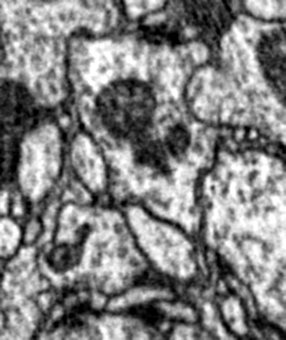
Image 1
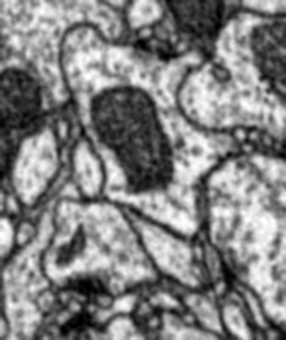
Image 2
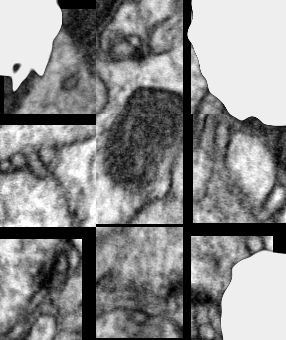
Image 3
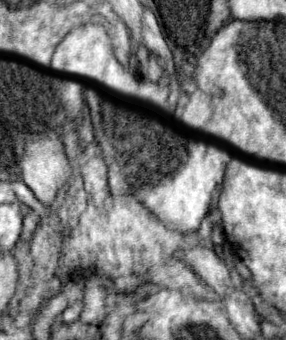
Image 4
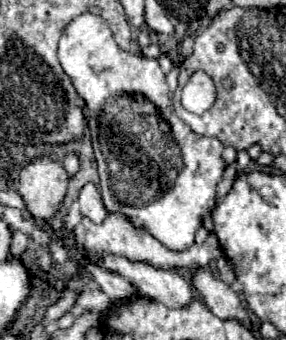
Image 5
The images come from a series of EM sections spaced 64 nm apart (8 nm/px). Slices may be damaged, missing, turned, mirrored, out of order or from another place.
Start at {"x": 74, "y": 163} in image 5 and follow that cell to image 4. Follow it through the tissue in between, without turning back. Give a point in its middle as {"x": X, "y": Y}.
{"x": 71, "y": 143}

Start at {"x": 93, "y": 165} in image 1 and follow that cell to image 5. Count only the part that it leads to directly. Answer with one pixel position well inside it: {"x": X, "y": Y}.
{"x": 92, "y": 207}

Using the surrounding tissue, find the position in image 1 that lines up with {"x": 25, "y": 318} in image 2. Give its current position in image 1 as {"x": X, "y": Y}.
{"x": 26, "y": 315}

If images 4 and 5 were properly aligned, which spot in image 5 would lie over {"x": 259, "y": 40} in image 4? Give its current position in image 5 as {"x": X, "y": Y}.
{"x": 261, "y": 29}

